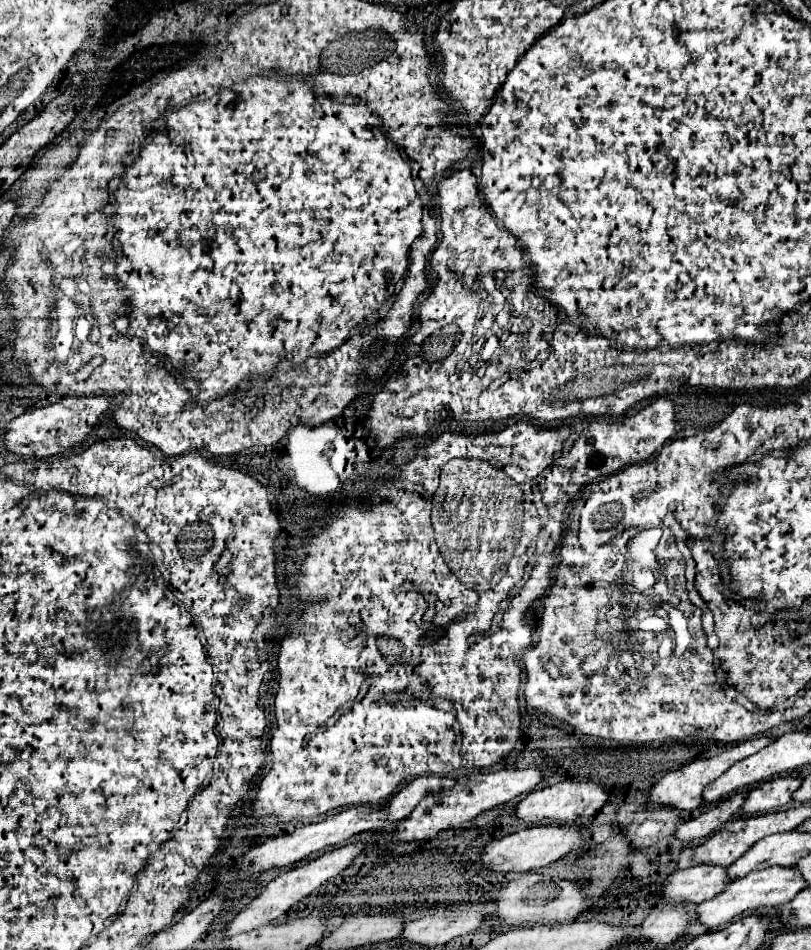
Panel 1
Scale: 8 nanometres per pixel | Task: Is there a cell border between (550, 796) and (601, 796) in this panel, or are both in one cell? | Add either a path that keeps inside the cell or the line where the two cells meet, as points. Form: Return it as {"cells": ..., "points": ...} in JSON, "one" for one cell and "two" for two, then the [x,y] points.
{"cells":"one","points":[[586,794]]}

